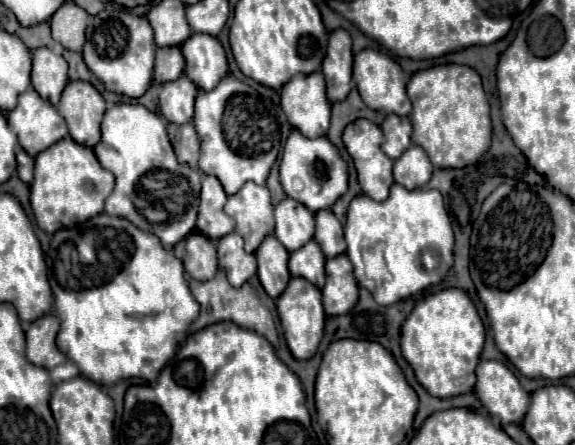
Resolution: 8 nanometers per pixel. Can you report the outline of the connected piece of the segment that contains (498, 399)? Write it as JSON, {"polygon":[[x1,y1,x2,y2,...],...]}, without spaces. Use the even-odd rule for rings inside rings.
{"polygon":[[480,360,474,392,484,408,502,424,522,424,530,394,520,386,512,370,498,360]]}

